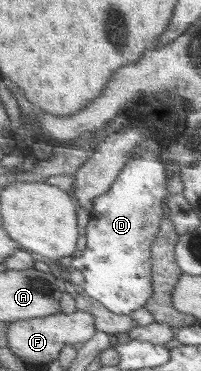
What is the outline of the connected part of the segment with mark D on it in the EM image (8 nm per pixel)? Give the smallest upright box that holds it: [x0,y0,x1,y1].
[74,150,169,315]

